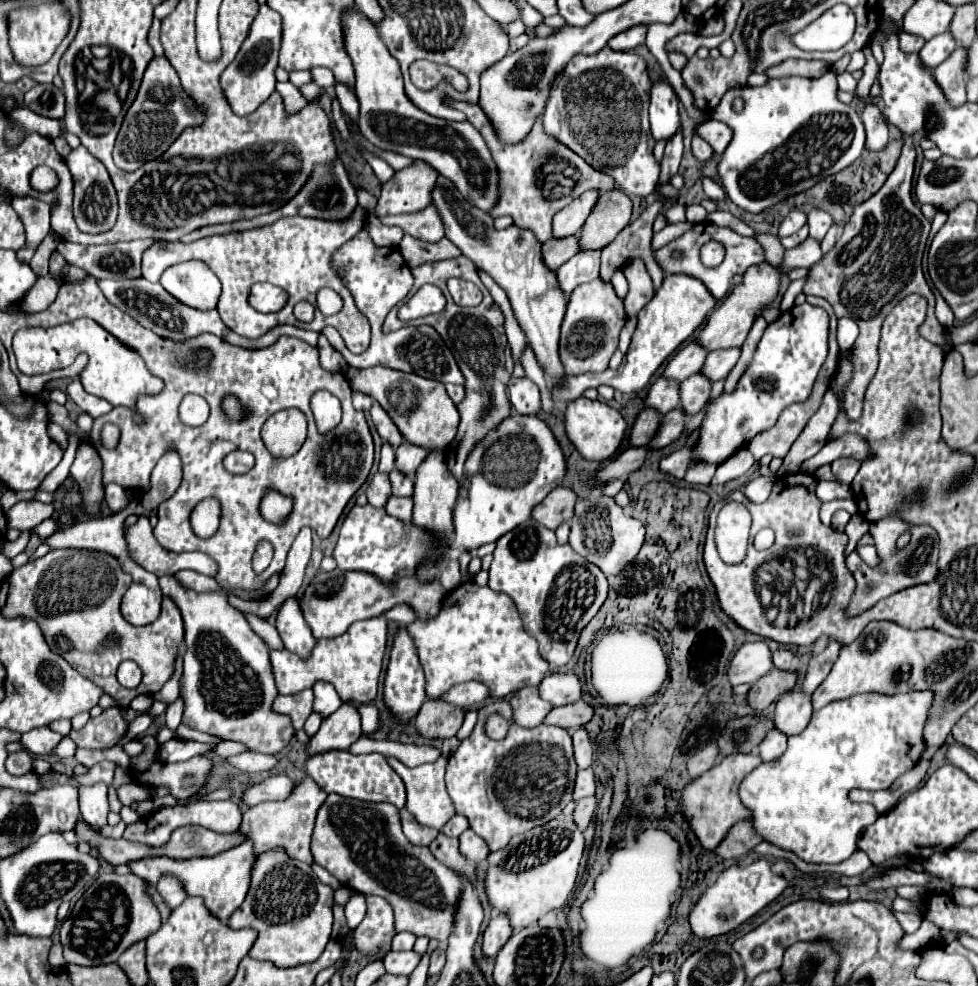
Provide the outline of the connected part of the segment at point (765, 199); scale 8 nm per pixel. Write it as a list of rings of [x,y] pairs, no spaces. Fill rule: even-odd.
[[[828,71],[818,79],[782,77],[770,79],[762,87],[736,87],[722,97],[720,105],[710,113],[710,117],[716,121],[724,121],[732,129],[732,141],[722,153],[722,159],[718,163],[718,175],[722,179],[724,191],[738,207],[750,213],[762,213],[764,209],[796,193],[804,193],[804,189],[810,189],[824,177],[840,173],[860,157],[866,139],[862,119],[852,105],[844,105],[838,101],[836,91],[836,73]],[[736,97],[744,101],[742,111],[734,111]]]

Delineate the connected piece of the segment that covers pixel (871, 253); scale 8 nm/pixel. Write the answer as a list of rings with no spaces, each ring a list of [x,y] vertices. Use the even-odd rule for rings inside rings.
[[[906,139],[898,165],[890,173],[888,181],[866,203],[856,207],[856,213],[852,213],[850,221],[846,223],[842,237],[838,239],[834,249],[810,269],[808,283],[804,285],[804,293],[828,299],[838,317],[850,317],[860,327],[860,335],[852,349],[854,377],[844,397],[844,409],[850,419],[858,419],[862,415],[864,393],[874,377],[874,369],[878,367],[876,351],[880,341],[880,327],[890,309],[894,309],[896,303],[902,301],[906,295],[918,293],[928,301],[926,321],[918,327],[920,335],[932,343],[942,345],[944,351],[952,349],[946,329],[942,325],[938,329],[938,319],[934,317],[934,295],[924,279],[920,265],[930,233],[930,221],[912,201],[914,159],[916,151],[912,139]]]

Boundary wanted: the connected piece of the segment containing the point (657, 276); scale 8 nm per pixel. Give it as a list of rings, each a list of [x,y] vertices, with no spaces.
[[[660,195],[658,201],[654,201],[648,209],[642,211],[642,215],[626,225],[618,237],[602,249],[602,265],[600,265],[600,277],[604,281],[610,281],[616,267],[624,265],[632,257],[644,259],[646,268],[651,276],[654,290],[656,291],[664,279],[664,273],[654,259],[654,251],[650,247],[652,241],[652,223],[658,213],[664,209],[664,197]]]

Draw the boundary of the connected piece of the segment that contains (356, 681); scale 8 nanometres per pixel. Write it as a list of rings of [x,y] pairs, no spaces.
[[[368,619],[368,621],[354,623],[340,637],[320,639],[310,659],[306,661],[286,649],[272,651],[270,661],[272,661],[276,687],[282,695],[294,695],[294,693],[300,693],[302,689],[312,687],[318,679],[324,679],[336,687],[342,701],[352,701],[358,705],[370,703],[378,693],[378,679],[380,679],[382,661],[384,661],[386,639],[388,639],[386,619]]]

